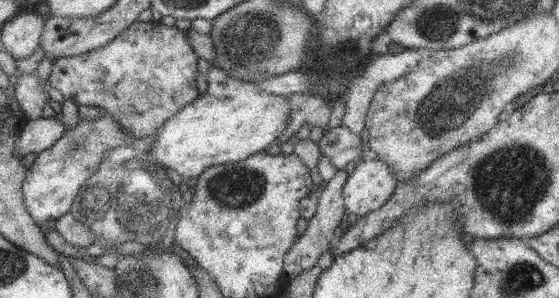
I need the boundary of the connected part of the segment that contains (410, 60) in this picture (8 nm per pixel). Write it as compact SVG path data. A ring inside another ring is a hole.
M407 48L406 50L393 49L389 54L376 55L374 61L370 62L362 69L360 75L356 76L346 85L345 91L345 111L346 114L342 119L342 126L347 127L357 136L362 137L366 122L366 111L369 110L375 93L378 88L389 81L396 81L403 75L417 69L419 61L427 53L425 50L420 51L419 48Z

